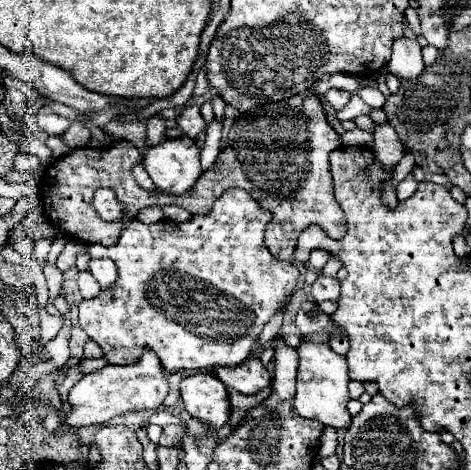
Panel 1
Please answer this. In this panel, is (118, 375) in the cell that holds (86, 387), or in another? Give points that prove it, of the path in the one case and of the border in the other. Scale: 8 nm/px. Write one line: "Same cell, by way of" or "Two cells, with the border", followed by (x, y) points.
Same cell, by way of (102, 382)

